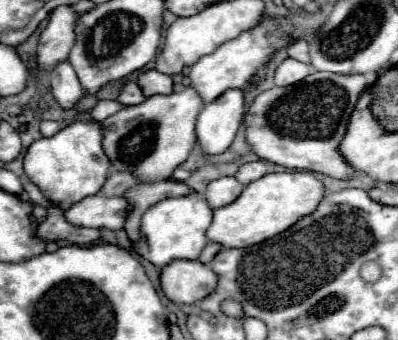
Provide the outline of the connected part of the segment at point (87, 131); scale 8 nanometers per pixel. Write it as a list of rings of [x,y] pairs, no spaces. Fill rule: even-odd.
[[[96,121],[70,123],[54,137],[42,137],[28,147],[24,155],[24,171],[48,201],[66,211],[80,199],[96,195],[108,177],[108,157],[102,151],[100,139],[100,125]]]

